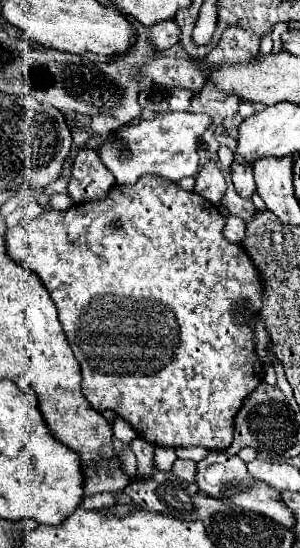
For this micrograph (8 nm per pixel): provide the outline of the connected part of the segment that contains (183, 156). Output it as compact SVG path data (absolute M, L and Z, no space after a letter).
M181 111L181 113L163 113L155 119L137 119L129 125L125 125L121 129L121 133L113 133L109 137L109 141L105 141L101 145L101 161L103 165L115 175L117 183L119 185L133 185L137 183L137 179L145 173L151 173L151 175L159 175L159 177L165 177L169 181L179 181L187 175L195 175L197 173L197 167L199 167L199 155L197 155L197 139L211 127L213 119L205 113L189 113L189 111Z

